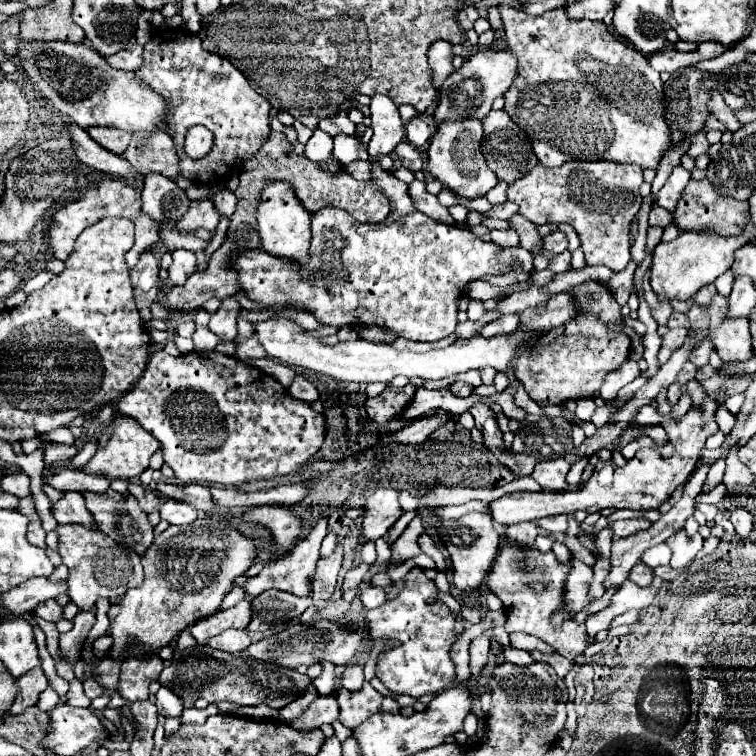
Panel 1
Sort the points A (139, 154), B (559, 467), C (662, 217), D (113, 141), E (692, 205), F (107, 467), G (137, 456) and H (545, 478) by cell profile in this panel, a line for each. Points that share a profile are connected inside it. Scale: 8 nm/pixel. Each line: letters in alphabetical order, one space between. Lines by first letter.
A
B H
C
D
E
F G

